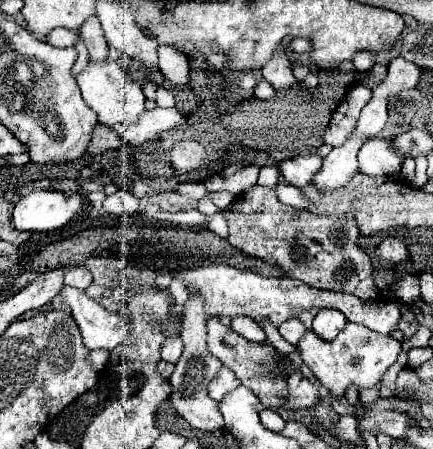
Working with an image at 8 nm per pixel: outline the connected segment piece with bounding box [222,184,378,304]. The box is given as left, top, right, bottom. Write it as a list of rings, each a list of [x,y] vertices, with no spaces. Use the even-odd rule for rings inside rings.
[[[252,186],[250,190],[238,194],[230,206],[226,206],[224,216],[228,220],[228,242],[236,248],[240,248],[244,254],[260,258],[272,266],[280,266],[286,276],[296,278],[308,286],[322,288],[322,290],[332,290],[332,292],[348,292],[358,296],[362,302],[370,304],[378,300],[378,288],[372,280],[372,266],[370,266],[370,256],[360,250],[358,246],[358,226],[354,218],[348,216],[318,216],[308,210],[298,210],[288,204],[282,204],[278,196],[274,194],[272,188],[264,186]]]

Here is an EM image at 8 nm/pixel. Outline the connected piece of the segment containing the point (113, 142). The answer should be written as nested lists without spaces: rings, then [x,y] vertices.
[[[98,124],[96,126],[96,132],[92,134],[90,146],[88,146],[88,154],[104,154],[106,150],[120,148],[120,146],[122,146],[120,136],[114,130],[102,128],[102,124]]]

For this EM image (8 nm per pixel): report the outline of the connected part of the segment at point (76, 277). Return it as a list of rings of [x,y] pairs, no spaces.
[[[80,266],[80,268],[70,268],[68,270],[68,276],[64,278],[66,282],[66,286],[72,286],[72,288],[78,288],[78,290],[86,290],[94,280],[92,280],[92,274],[90,274],[90,270],[86,270],[84,266]]]

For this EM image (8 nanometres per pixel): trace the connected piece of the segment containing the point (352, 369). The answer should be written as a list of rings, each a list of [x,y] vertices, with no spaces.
[[[348,322],[346,328],[340,332],[340,336],[332,342],[316,338],[314,332],[306,332],[304,338],[298,342],[298,350],[302,360],[320,380],[320,384],[332,396],[344,396],[350,386],[354,386],[358,392],[376,386],[384,376],[384,372],[396,362],[396,356],[402,350],[402,342],[384,336],[380,332],[374,332],[362,324]]]

